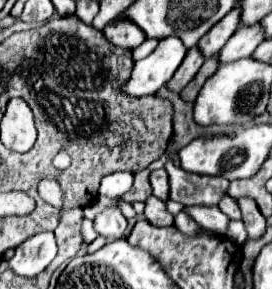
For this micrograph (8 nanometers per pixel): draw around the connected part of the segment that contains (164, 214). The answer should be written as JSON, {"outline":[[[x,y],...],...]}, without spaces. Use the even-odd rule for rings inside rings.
{"outline":[[[149,196],[145,204],[145,218],[155,226],[171,226],[173,216],[165,210],[165,202],[157,196]]]}

